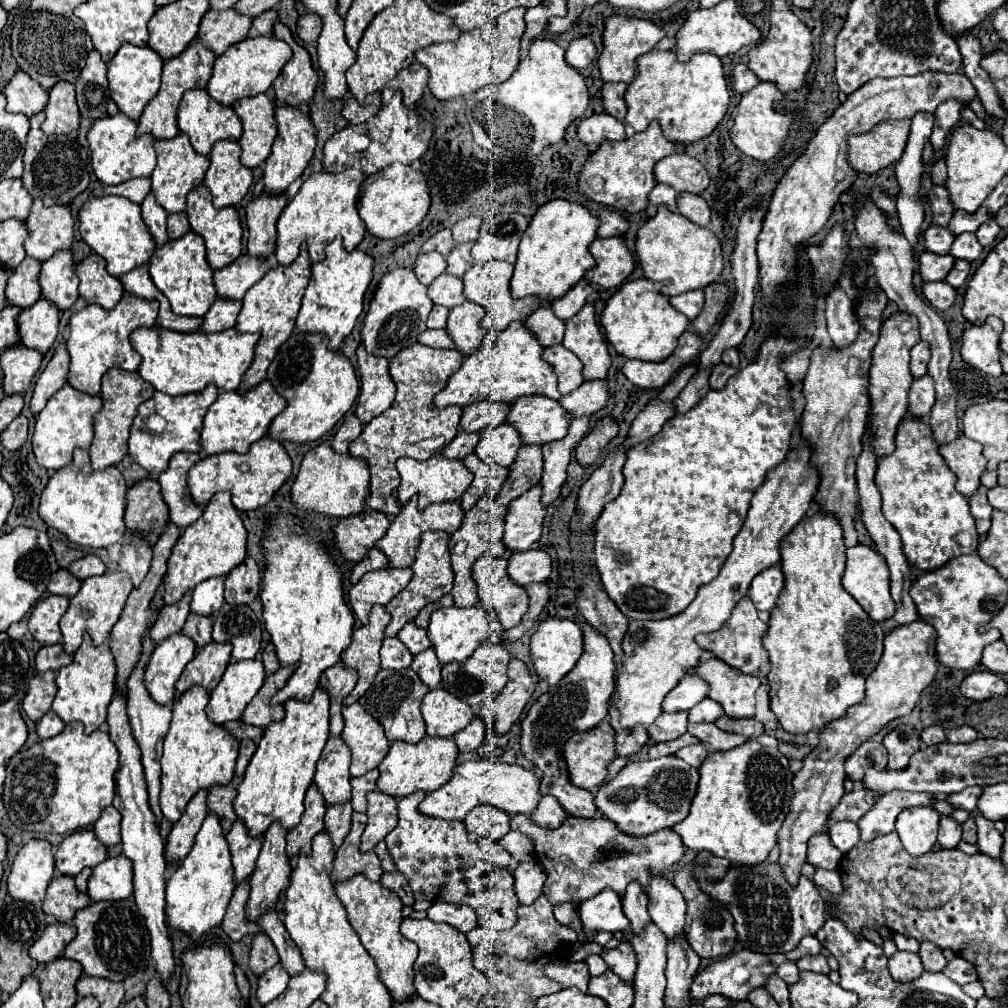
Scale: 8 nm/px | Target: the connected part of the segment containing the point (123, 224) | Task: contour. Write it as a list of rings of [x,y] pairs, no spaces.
[[[119,196],[89,198],[79,210],[79,232],[85,244],[107,262],[105,268],[115,278],[147,262],[155,250],[153,238],[141,218],[139,204],[133,204],[131,200]]]

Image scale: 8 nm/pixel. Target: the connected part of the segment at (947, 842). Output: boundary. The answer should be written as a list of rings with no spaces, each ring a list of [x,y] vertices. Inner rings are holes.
[[[943,816],[941,818],[941,826],[939,826],[939,838],[937,838],[937,842],[945,850],[955,848],[961,842],[961,824],[957,820],[953,820],[951,816]]]

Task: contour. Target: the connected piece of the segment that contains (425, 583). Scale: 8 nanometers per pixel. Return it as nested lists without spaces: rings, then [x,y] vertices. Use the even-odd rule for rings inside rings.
[[[423,532],[419,538],[419,546],[417,546],[415,562],[411,564],[411,570],[413,570],[411,582],[389,604],[385,604],[387,614],[391,614],[391,622],[385,628],[385,638],[395,636],[407,622],[411,622],[419,614],[419,610],[427,602],[437,602],[441,596],[449,594],[453,586],[453,570],[449,564],[449,534],[447,532]]]

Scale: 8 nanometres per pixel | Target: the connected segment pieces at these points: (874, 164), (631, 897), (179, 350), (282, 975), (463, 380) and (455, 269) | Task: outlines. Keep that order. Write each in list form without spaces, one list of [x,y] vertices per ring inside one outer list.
[[[885,120],[871,132],[849,138],[847,160],[857,172],[873,174],[897,162],[909,136],[909,120]]]
[[[631,882],[623,894],[623,912],[631,920],[631,930],[635,934],[641,934],[643,926],[651,922],[649,912],[647,912],[647,894],[639,886],[639,882]]]
[[[155,324],[151,328],[143,326],[131,332],[131,346],[143,358],[137,372],[155,390],[171,396],[199,392],[211,382],[227,392],[237,390],[239,382],[243,380],[243,374],[253,362],[257,340],[259,334],[235,334],[233,328],[215,334],[203,334],[203,332],[181,334],[181,332],[159,328],[159,324]]]
[[[279,964],[273,966],[271,970],[267,970],[257,982],[257,1000],[259,1000],[259,1004],[265,1006],[271,1000],[275,1000],[287,988],[287,982],[289,982],[289,974]]]
[[[511,322],[511,326],[499,332],[495,340],[483,342],[477,352],[463,360],[461,368],[449,378],[447,386],[433,398],[433,402],[437,408],[465,408],[481,400],[513,404],[521,396],[547,396],[559,400],[561,394],[557,390],[557,376],[551,366],[541,358],[541,352],[541,344],[523,326],[523,322]]]
[[[473,242],[457,244],[457,246],[449,252],[449,256],[447,256],[447,268],[445,268],[445,272],[461,278],[461,276],[473,266],[471,248],[473,248]]]

